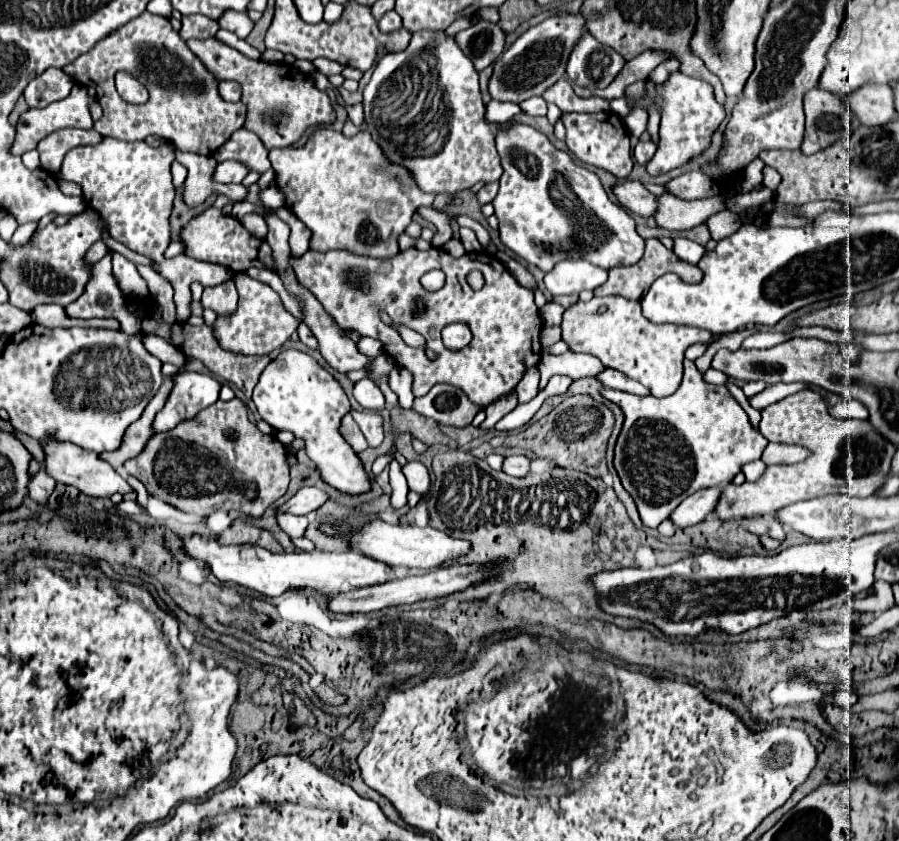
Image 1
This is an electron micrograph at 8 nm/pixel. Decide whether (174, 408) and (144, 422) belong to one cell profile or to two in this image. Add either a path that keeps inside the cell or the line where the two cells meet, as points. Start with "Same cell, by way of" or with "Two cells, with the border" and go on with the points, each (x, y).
Two cells, with the border (153, 435), (152, 422), (156, 414), (163, 409), (168, 394), (171, 393), (173, 388), (171, 377)

